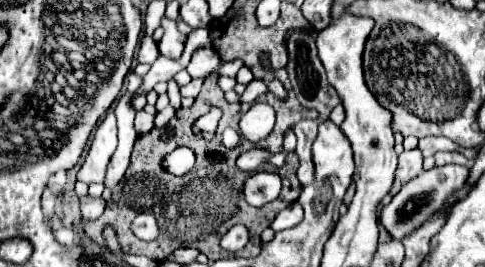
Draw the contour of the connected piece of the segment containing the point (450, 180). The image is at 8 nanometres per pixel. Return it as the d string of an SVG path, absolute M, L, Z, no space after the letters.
M447 164L447 166L435 166L423 174L419 174L415 180L407 182L399 194L393 196L391 204L387 204L381 210L381 224L389 230L389 234L395 240L401 240L401 236L405 236L407 232L411 232L413 228L421 226L429 216L433 216L433 212L437 212L441 208L441 204L445 202L445 198L461 188L467 182L469 176L469 168L465 166L457 166L457 164Z

